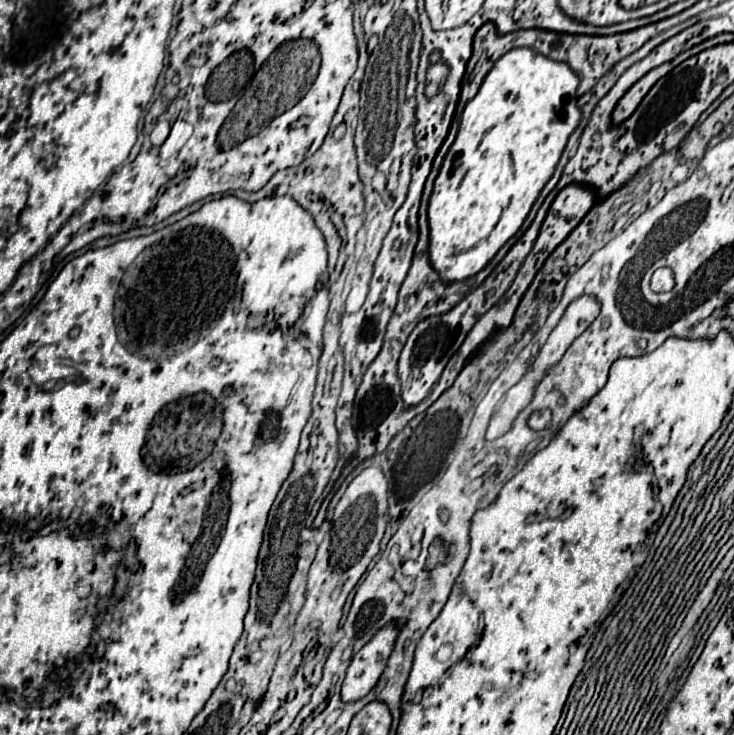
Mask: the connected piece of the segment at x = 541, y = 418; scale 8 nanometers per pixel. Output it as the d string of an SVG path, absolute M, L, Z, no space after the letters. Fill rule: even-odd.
M546 409L542 412L536 411L529 418L528 424L533 430L540 431L547 425L550 425L550 419L552 419L552 413L550 410Z

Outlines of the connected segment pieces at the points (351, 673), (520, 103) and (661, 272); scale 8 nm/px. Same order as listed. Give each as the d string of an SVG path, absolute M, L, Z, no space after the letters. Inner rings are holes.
M396 623L386 625L384 629L380 629L374 639L362 647L346 673L344 685L342 685L342 701L344 703L352 703L362 699L370 689L374 689L374 685L378 683L386 661L390 657L390 649L394 645L394 639L398 635L398 627Z
M522 47L502 55L486 75L478 95L466 103L460 129L450 147L428 203L430 265L444 283L464 281L480 273L498 249L518 233L542 187L554 173L570 133L576 129L578 75L562 61L552 61L534 49Z
M660 267L654 271L652 281L650 281L650 289L654 293L662 293L662 291L670 291L676 285L674 281L674 273L670 267Z

